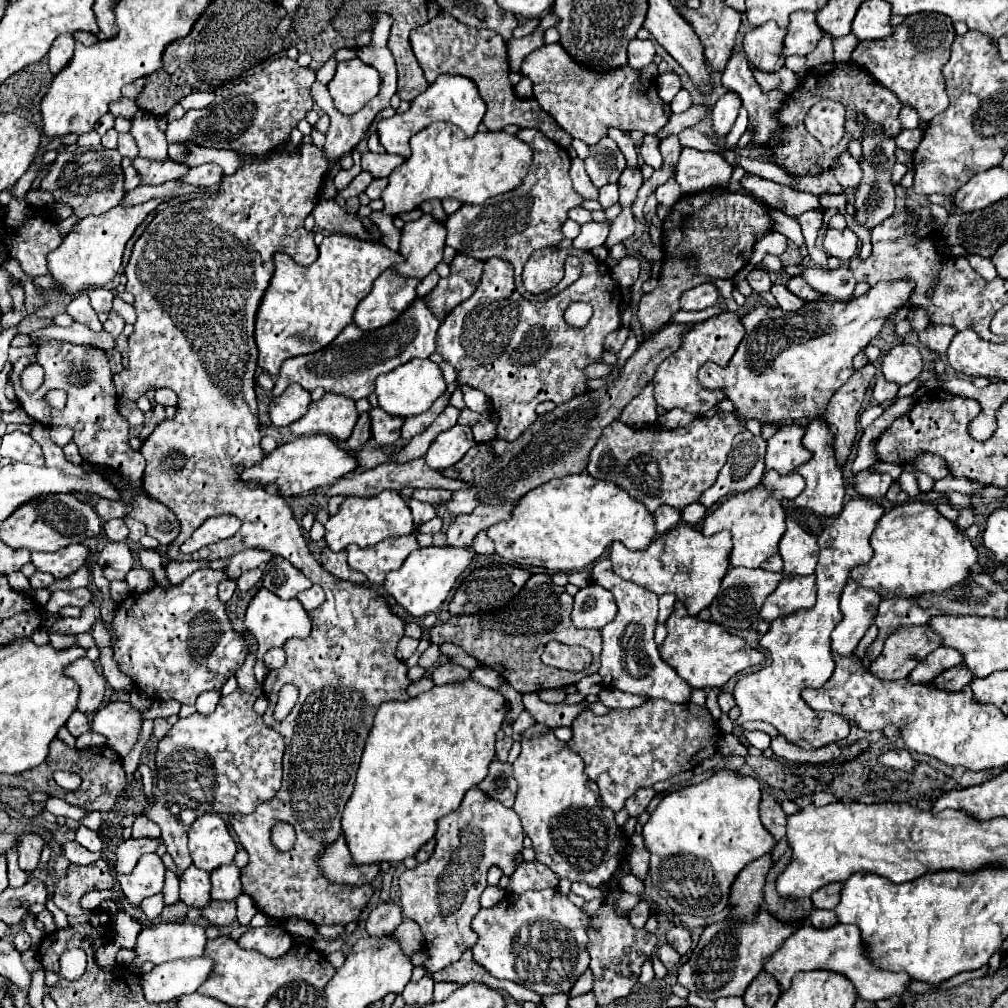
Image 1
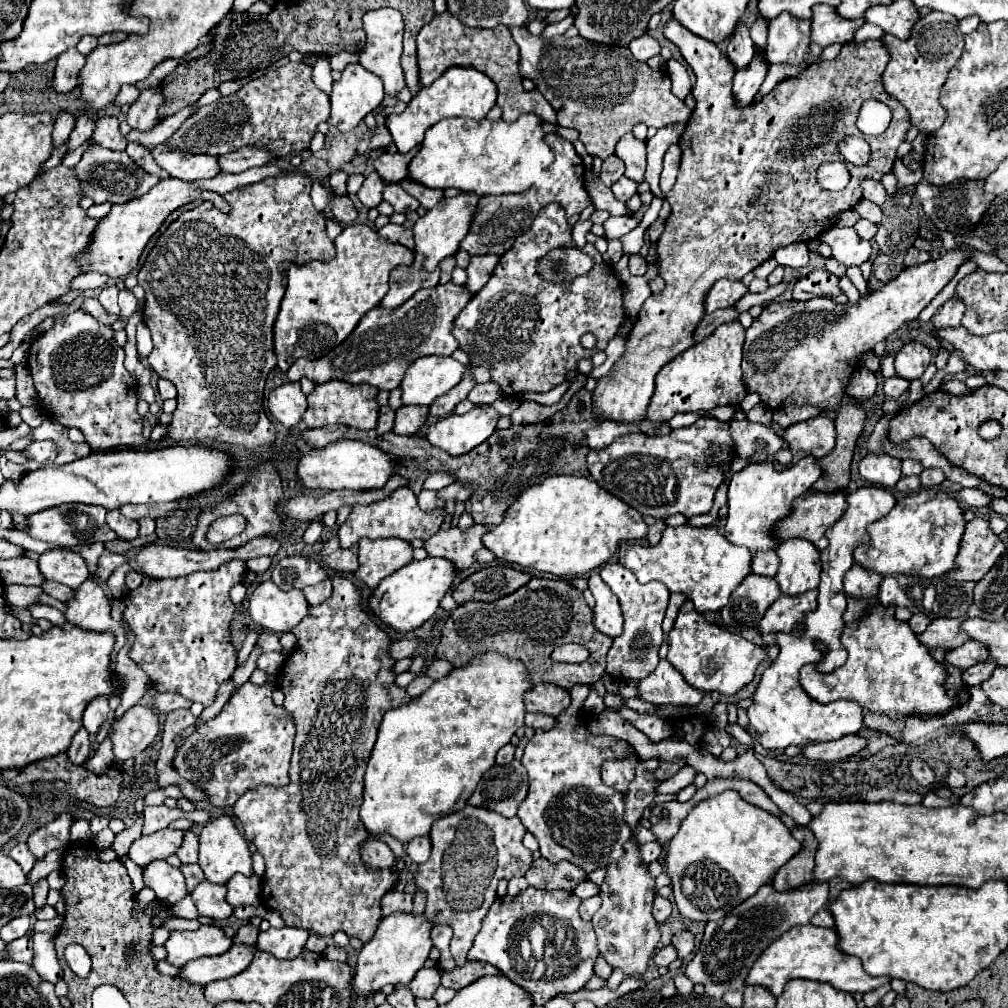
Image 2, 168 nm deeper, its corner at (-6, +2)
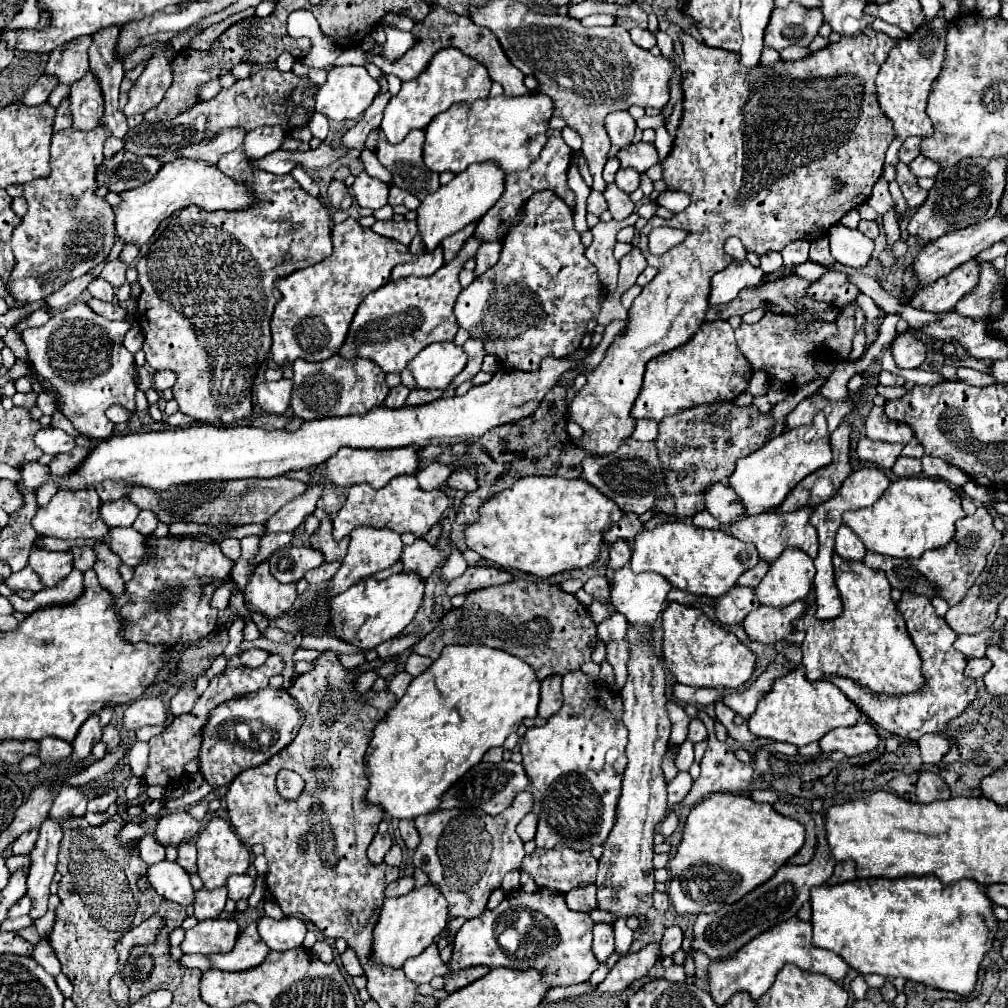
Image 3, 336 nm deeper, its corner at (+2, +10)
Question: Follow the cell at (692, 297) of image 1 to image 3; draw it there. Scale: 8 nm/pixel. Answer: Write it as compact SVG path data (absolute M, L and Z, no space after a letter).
M732 261L724 271L712 277L712 291L710 291L710 305L730 303L742 289L760 285L762 269L752 267L748 261Z

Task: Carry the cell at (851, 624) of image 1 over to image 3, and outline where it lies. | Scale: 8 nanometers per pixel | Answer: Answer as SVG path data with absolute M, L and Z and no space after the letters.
M840 525L840 529L836 531L836 553L850 561L864 559L864 543L860 543L860 537L856 537L856 533L848 529L848 525Z

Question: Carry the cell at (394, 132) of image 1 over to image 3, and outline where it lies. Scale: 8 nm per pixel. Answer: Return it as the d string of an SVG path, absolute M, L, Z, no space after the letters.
M456 47L440 49L420 73L420 77L402 83L398 95L390 97L390 103L384 109L382 131L390 143L400 143L408 131L426 129L428 123L442 111L446 111L454 103L474 103L476 99L484 99L490 93L490 75L482 63L476 63L472 57L464 55Z

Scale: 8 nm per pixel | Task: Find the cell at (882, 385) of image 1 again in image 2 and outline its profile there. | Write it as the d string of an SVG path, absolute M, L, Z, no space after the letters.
M890 377L884 381L884 395L886 399L902 399L908 391L910 381L902 379L902 377Z

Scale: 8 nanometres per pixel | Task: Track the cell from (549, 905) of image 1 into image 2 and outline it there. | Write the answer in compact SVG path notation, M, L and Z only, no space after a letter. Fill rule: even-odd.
M528 887L528 889L524 891L524 893L520 893L520 895L516 895L516 897L510 897L510 895L506 895L506 897L498 897L498 899L496 899L494 903L492 903L492 907L490 907L490 911L488 911L488 915L484 917L484 921L482 921L482 927L480 927L480 931L478 931L478 935L474 937L474 943L472 943L472 947L470 947L470 951L468 951L468 959L476 959L476 961L486 961L486 963L490 963L490 965L494 965L494 967L498 967L498 969L502 971L502 975L506 975L506 977L508 977L510 981L514 981L516 985L520 985L522 989L526 989L528 993L532 993L532 999L534 999L534 1003L536 1003L536 1005L544 1005L544 1003L546 1003L546 1001L548 1001L548 999L550 999L552 995L556 995L556 993L572 993L572 991L578 991L578 989L582 989L582 987L584 987L584 983L586 983L586 981L588 981L588 979L590 979L590 977L594 975L594 971L592 971L592 967L594 967L594 961L596 961L596 957L598 957L598 949L596 949L596 935L594 935L594 929L592 929L592 925L590 925L588 921L582 921L582 919L580 919L580 913L578 913L578 907L580 907L580 899L578 899L578 897L574 895L574 891L562 891L562 889L560 889L560 891L544 891L544 889L534 889L534 887ZM522 921L534 921L532 925L540 925L540 927L544 927L544 931L546 931L546 943L544 943L544 957L542 957L542 961L544 961L544 975L542 975L540 979L532 979L532 971L534 971L534 967L530 965L530 939L528 939L528 937L530 937L530 931L528 931L528 929L526 929L526 931L522 931Z

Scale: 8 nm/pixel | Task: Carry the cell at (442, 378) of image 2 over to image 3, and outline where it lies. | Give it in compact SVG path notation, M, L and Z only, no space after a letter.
M450 341L432 343L416 355L408 369L416 379L418 389L446 389L452 379L466 367L466 351Z

